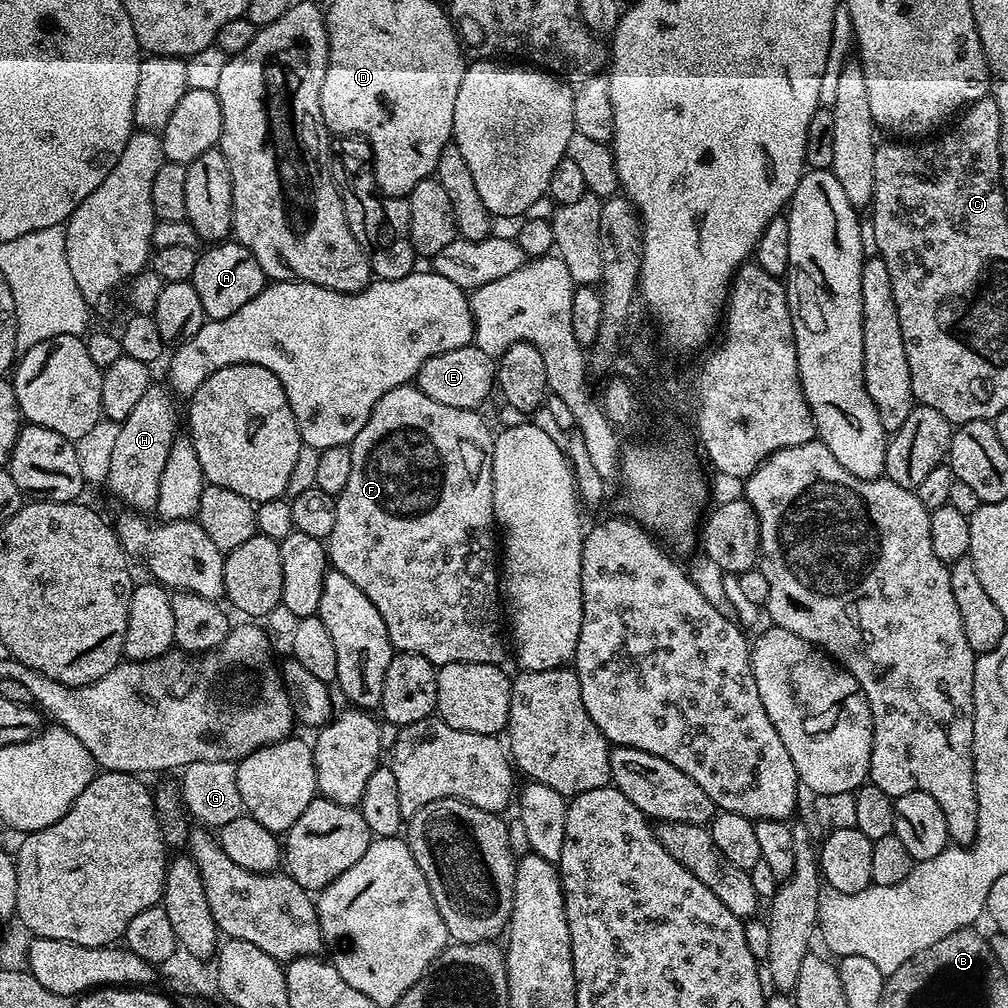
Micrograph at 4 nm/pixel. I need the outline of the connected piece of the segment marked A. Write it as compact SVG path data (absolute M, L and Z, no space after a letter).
M216 242L197 255L190 283L194 290L198 290L198 299L202 302L205 317L221 320L230 318L234 310L242 310L250 298L257 296L266 286L266 277L262 266L258 266L258 258L254 258L246 246L235 242Z

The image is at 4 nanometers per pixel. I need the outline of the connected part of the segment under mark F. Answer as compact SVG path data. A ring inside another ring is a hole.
M403 384L394 390L390 390L386 395L378 401L374 406L374 410L370 414L370 418L366 422L366 426L362 426L362 430L358 430L358 434L351 442L352 457L350 458L350 479L346 481L346 490L342 490L336 497L336 517L334 518L334 530L330 530L326 547L328 549L328 559L331 567L335 571L346 574L346 578L350 578L350 582L354 582L354 586L358 586L358 590L362 590L362 594L366 594L366 598L370 598L370 602L374 602L378 614L382 614L382 622L386 622L386 630L390 634L390 642L396 652L413 652L414 654L422 654L422 658L426 658L434 665L441 664L495 664L503 665L504 660L504 640L506 644L506 636L500 633L500 616L502 620L502 588L498 583L498 528L496 515L494 514L494 486L492 485L492 445L494 443L494 432L488 429L486 421L480 417L481 413L476 410L462 410L454 406L442 406L442 402L434 402L434 398L426 398L426 394L422 394L422 390L412 384Z

